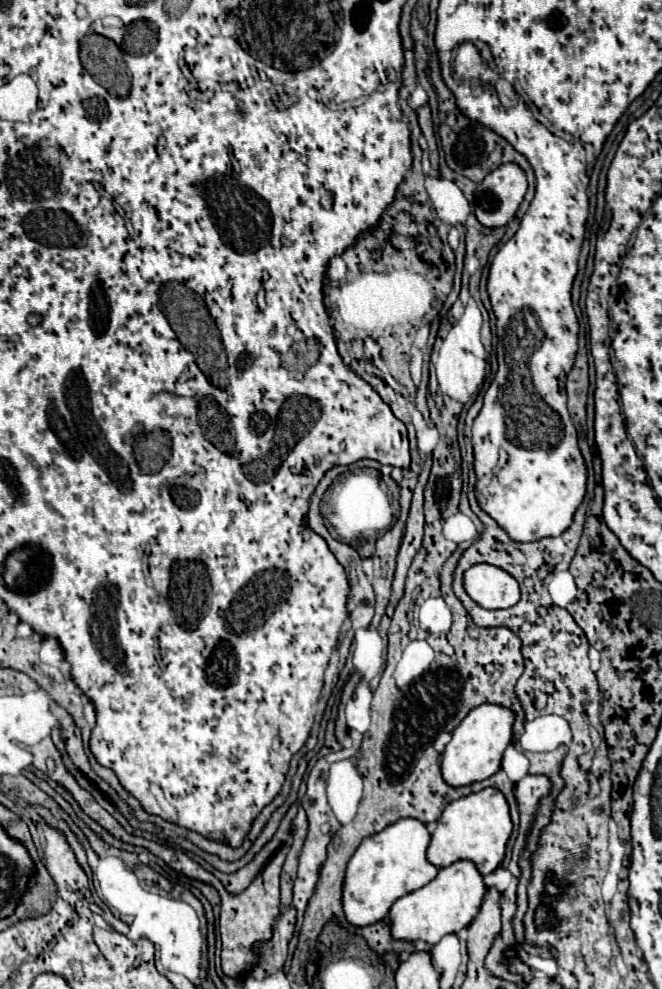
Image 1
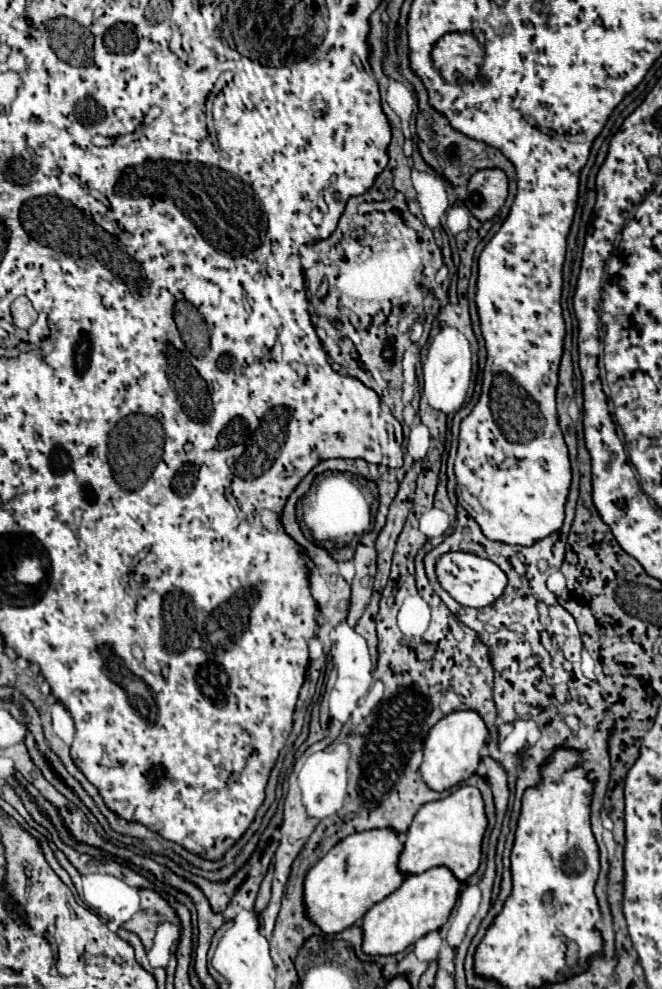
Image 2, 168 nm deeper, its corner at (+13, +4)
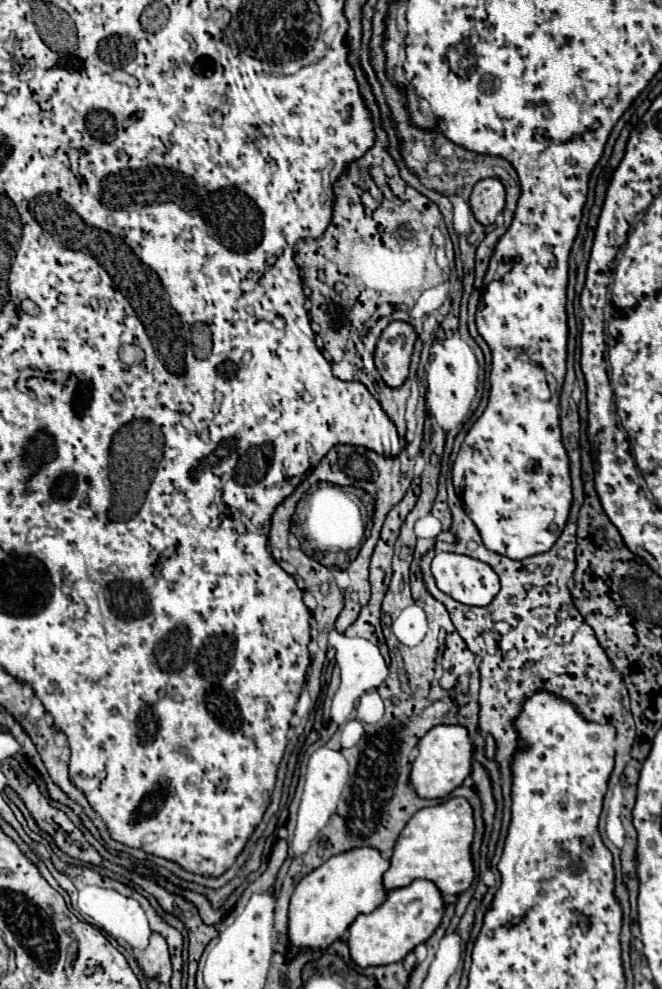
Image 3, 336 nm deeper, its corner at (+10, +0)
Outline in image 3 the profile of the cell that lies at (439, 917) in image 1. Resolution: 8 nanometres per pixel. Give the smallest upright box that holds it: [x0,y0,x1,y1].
[347,880,445,966]

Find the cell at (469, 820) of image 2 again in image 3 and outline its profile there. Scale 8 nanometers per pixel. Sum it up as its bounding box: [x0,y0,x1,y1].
[383,798,475,896]

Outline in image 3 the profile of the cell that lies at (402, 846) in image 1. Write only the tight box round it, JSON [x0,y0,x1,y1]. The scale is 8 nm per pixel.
[289,846,391,948]

